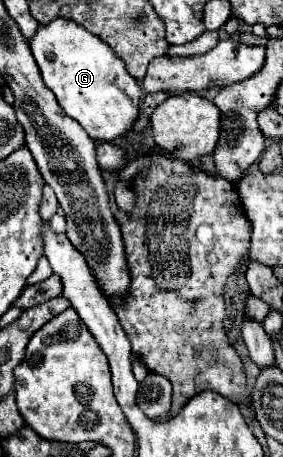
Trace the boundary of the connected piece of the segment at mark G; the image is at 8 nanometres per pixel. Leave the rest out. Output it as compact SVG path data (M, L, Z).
M54 18L50 24L38 24L30 48L44 84L54 92L62 110L74 118L90 138L108 142L132 128L132 122L140 112L142 88L106 42L74 20Z

